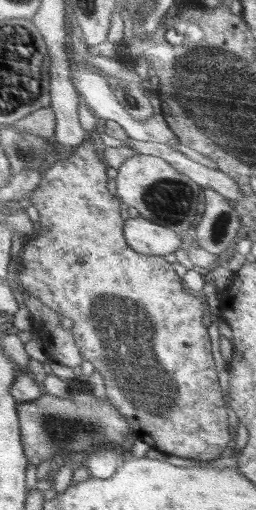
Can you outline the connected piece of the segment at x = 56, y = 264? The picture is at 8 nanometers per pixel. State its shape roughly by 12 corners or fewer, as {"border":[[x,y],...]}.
{"border":[[97,133],[29,194],[20,289],[153,454],[230,442],[206,303],[125,241]]}

